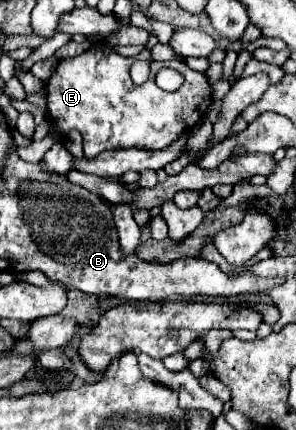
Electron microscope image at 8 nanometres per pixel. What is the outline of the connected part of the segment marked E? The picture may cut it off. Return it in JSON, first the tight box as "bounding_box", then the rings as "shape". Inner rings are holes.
{"bounding_box":[47,47,211,159],"shape":[[[91,47],[77,57],[67,57],[63,61],[59,61],[55,73],[47,81],[47,109],[51,115],[51,123],[63,135],[69,135],[69,131],[73,131],[73,129],[79,131],[83,137],[83,151],[85,151],[87,159],[95,159],[103,151],[129,149],[129,147],[161,149],[161,147],[169,145],[171,141],[175,141],[183,131],[189,131],[197,123],[201,123],[205,119],[209,105],[211,105],[211,85],[209,85],[205,73],[197,73],[197,71],[189,69],[183,61],[153,61],[149,49],[143,49],[135,57],[123,57],[119,53],[113,53],[109,47]],[[139,59],[149,59],[149,63],[151,63],[151,75],[143,85],[135,85],[129,75],[131,65]],[[163,67],[171,67],[185,77],[183,85],[173,93],[163,91],[155,85],[155,73]]]}

